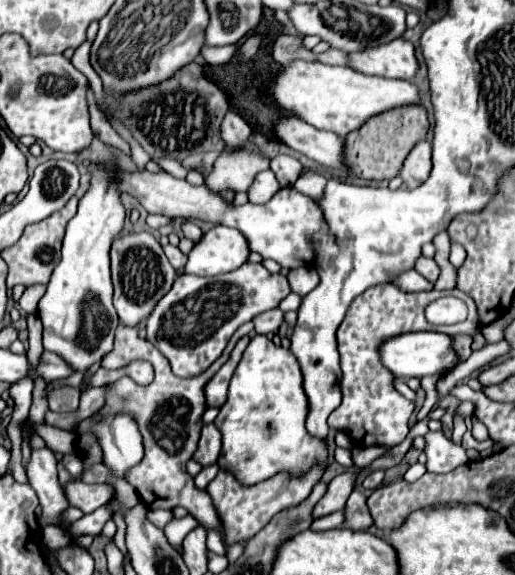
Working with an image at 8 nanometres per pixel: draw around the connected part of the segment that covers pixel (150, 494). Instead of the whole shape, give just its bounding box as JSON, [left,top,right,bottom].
[93,322,253,530]

